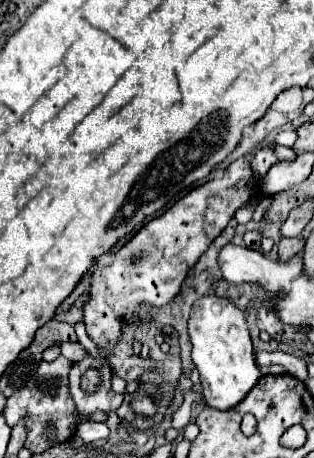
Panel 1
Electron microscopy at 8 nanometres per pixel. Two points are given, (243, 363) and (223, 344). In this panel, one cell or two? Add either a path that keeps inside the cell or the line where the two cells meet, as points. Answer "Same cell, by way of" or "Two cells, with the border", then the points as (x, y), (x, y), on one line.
Same cell, by way of (232, 369)

